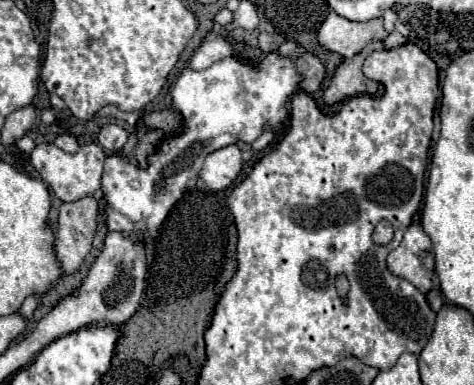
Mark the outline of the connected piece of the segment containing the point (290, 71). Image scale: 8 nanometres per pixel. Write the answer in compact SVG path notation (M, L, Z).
M274 51L256 65L240 63L236 57L224 57L204 71L184 69L170 93L172 107L184 117L184 131L152 153L146 169L124 161L120 155L106 159L102 193L108 201L108 229L140 233L144 241L156 237L174 203L196 185L208 153L236 141L254 143L264 127L278 131L284 119L288 119L288 101L300 89L300 81L302 75L294 61Z

